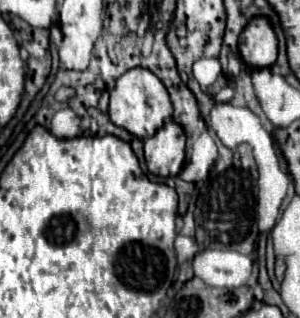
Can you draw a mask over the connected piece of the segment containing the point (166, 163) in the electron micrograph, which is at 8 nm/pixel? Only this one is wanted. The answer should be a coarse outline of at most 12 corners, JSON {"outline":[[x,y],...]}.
{"outline":[[166,119],[144,139],[148,171],[176,177],[184,165],[186,135]]}

